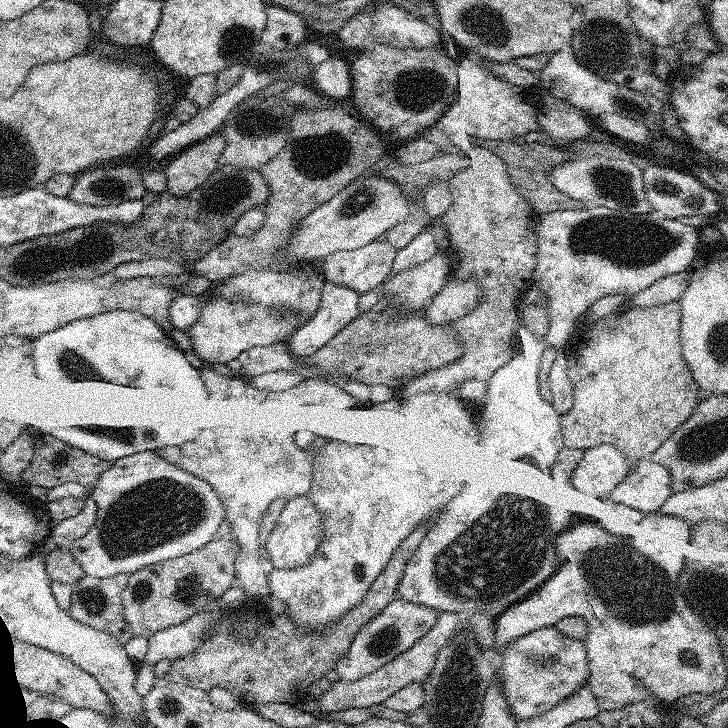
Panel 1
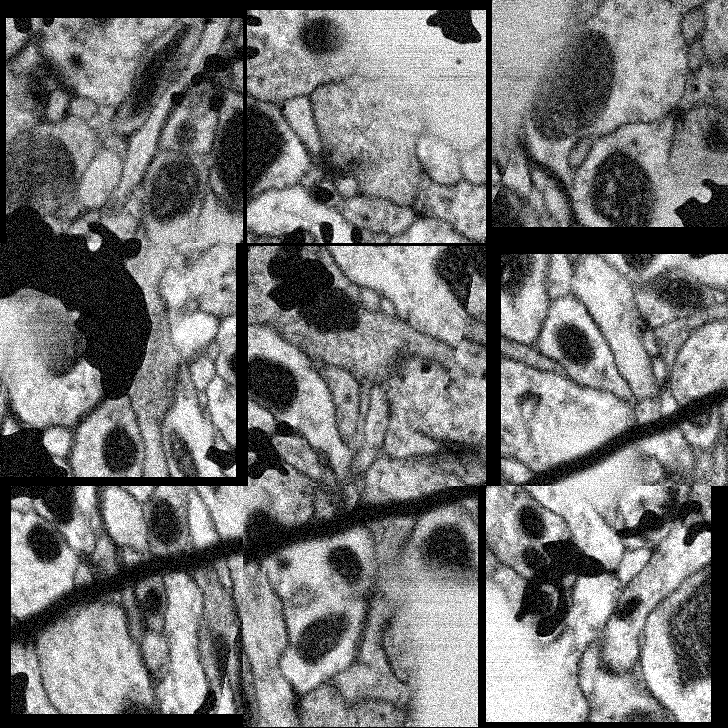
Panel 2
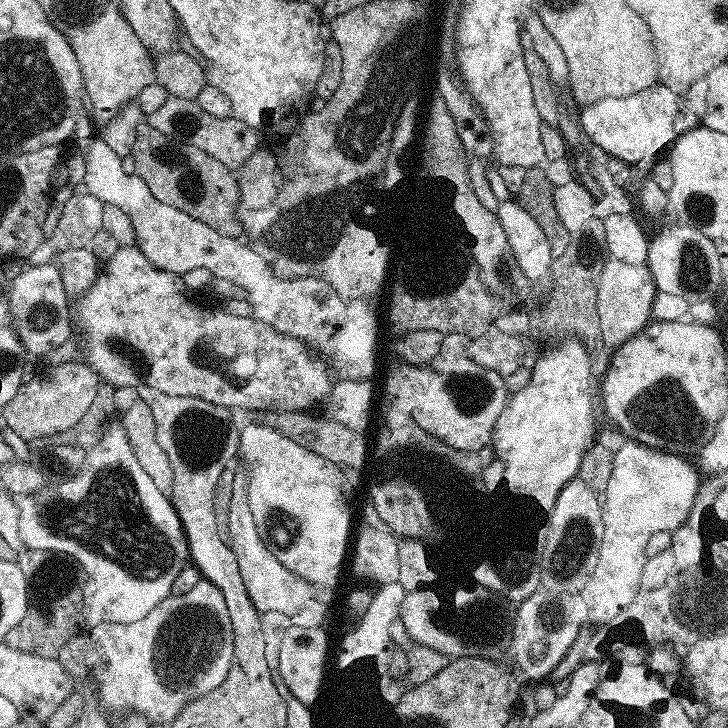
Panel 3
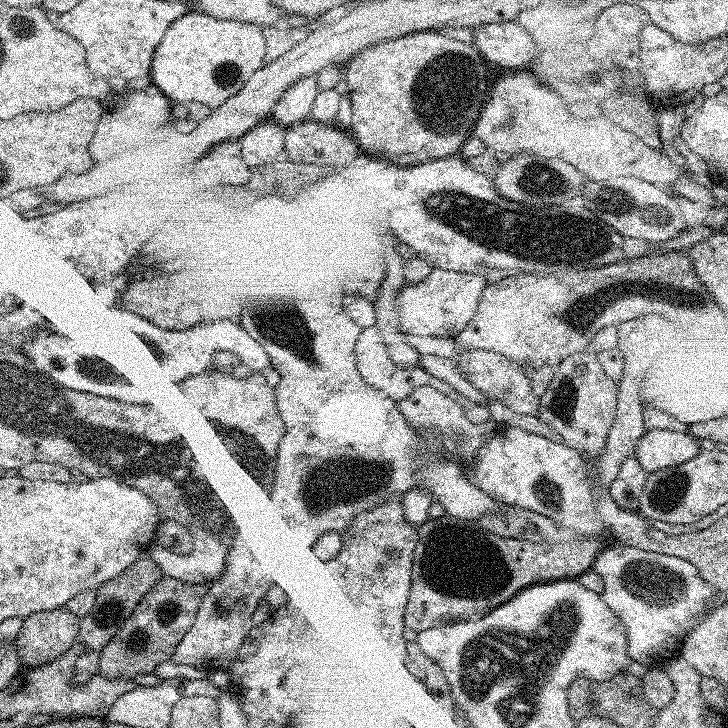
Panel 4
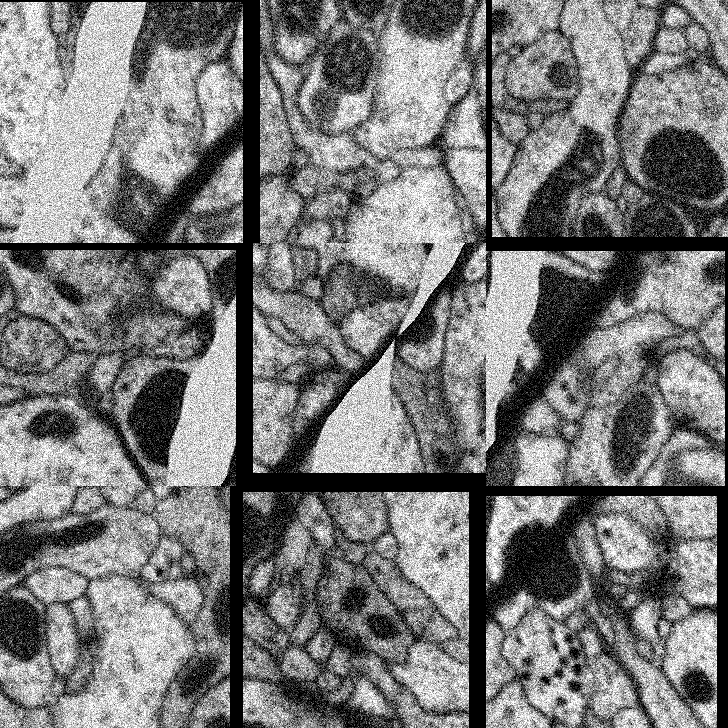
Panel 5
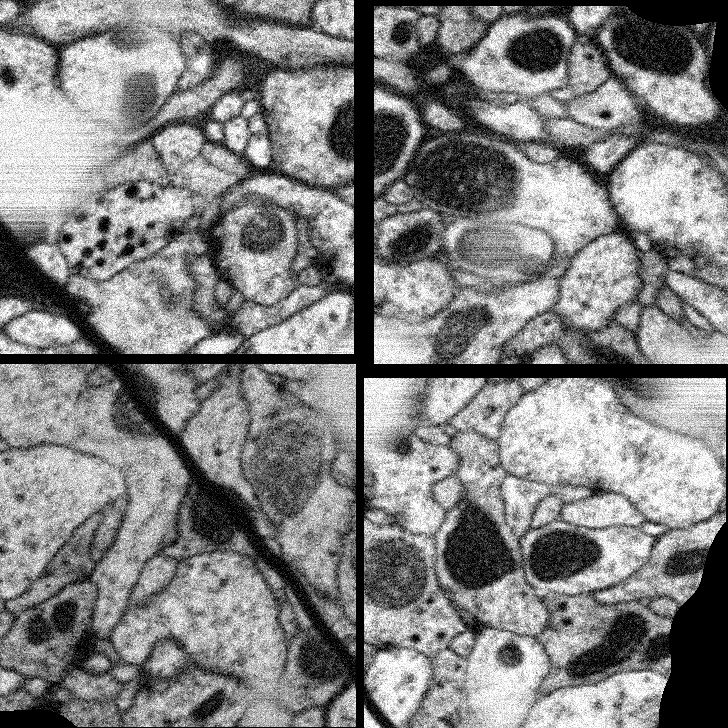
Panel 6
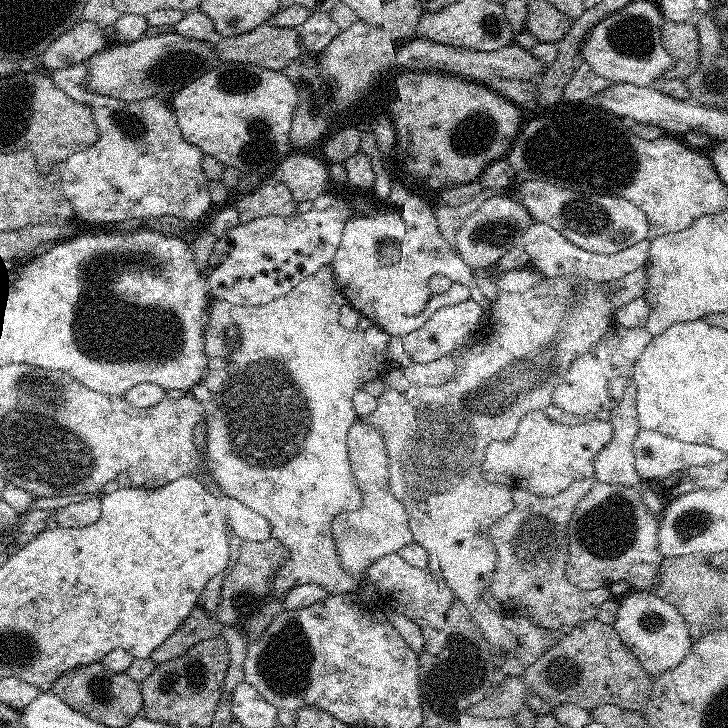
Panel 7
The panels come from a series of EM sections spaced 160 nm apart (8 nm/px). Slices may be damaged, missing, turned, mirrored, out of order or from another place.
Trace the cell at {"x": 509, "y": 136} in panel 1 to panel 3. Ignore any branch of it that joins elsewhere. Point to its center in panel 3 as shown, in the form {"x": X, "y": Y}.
{"x": 653, "y": 491}

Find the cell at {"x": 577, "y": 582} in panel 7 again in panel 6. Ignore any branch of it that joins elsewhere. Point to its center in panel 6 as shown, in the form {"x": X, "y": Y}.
{"x": 479, "y": 561}

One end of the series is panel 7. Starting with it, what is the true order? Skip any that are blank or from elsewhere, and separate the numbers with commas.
7, 6, 5, 4, 3, 2, 1

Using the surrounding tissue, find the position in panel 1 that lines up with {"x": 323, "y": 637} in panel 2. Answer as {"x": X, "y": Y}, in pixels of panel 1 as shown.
{"x": 72, "y": 360}

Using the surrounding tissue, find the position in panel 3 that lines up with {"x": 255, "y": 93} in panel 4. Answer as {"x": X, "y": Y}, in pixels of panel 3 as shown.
{"x": 678, "y": 229}

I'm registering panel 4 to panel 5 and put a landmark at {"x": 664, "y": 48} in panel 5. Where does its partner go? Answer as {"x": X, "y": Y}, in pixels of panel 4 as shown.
{"x": 328, "y": 121}

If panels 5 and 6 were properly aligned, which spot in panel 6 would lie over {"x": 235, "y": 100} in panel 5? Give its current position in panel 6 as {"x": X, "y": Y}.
{"x": 34, "y": 312}

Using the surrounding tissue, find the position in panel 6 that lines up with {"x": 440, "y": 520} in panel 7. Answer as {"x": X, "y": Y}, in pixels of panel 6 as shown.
{"x": 287, "y": 534}

